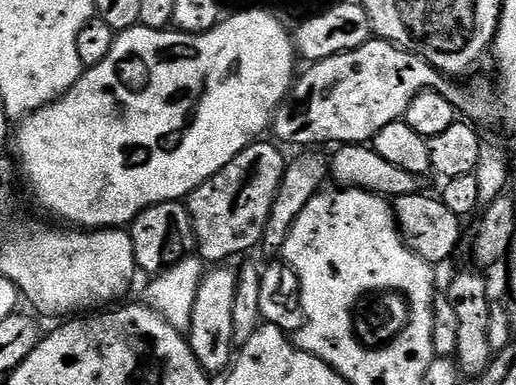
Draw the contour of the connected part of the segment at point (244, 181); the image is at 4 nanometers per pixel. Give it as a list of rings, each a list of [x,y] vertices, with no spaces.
[[[262,142],[248,144],[241,153],[232,157],[232,161],[228,161],[228,165],[224,165],[224,169],[220,169],[220,173],[204,180],[185,200],[184,206],[190,214],[194,230],[196,255],[206,265],[225,264],[233,255],[242,255],[262,242],[268,225],[268,213],[272,213],[272,201],[276,201],[288,162],[287,156],[282,156],[281,146]]]

